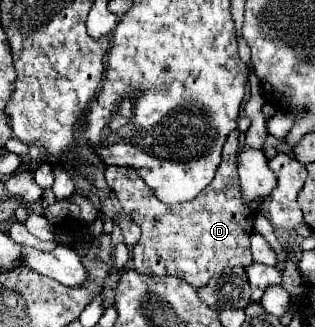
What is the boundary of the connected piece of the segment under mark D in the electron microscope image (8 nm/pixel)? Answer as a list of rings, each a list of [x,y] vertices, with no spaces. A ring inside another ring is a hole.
[[[234,130],[223,146],[223,158],[213,183],[209,183],[195,199],[175,207],[159,203],[153,191],[143,183],[143,179],[139,179],[137,171],[131,171],[131,167],[107,167],[107,185],[115,191],[127,217],[141,227],[141,239],[133,249],[135,271],[153,277],[173,275],[199,289],[227,267],[247,267],[253,263],[249,251],[249,231],[253,231],[253,219],[259,205],[255,203],[247,207],[239,199],[237,151],[239,132]]]

